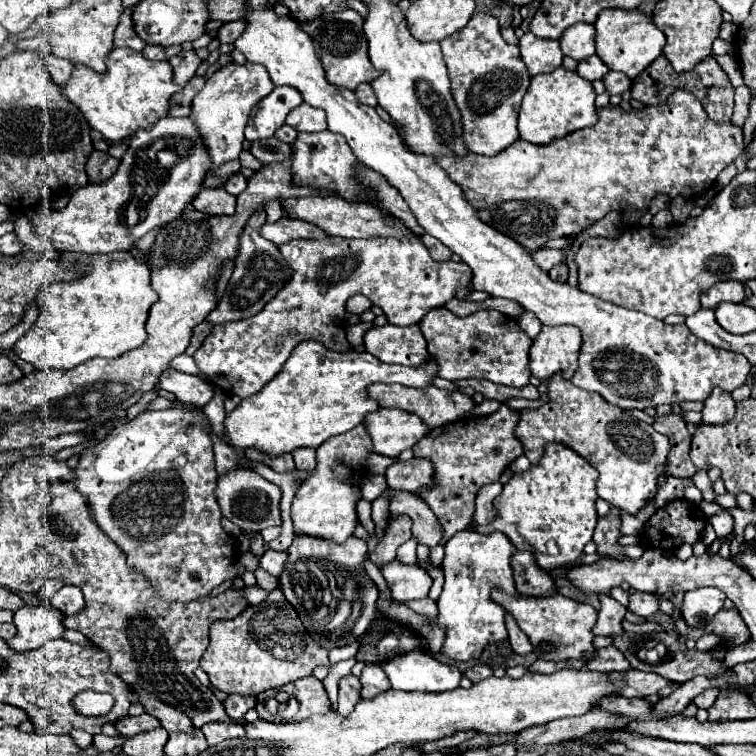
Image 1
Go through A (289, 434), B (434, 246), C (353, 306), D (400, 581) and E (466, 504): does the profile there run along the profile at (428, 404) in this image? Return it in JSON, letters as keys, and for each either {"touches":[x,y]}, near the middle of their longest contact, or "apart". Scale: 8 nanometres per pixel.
{"A":{"touches":[391,383]},"B":"apart","C":"apart","D":"apart","E":{"touches":[448,422]}}

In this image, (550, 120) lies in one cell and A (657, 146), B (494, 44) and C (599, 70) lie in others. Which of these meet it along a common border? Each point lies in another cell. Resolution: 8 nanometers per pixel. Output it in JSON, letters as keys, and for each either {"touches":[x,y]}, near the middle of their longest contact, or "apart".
{"A":{"touches":[562,136]},"B":{"touches":[520,106]},"C":{"touches":[583,78]}}

